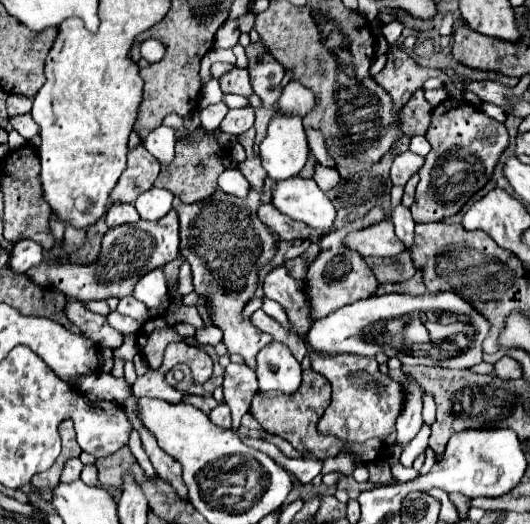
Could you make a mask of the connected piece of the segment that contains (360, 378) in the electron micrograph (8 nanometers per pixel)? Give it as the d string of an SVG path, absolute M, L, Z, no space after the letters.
M308 346L312 368L326 376L332 386L332 402L318 422L322 434L334 434L344 442L366 442L368 438L386 438L402 410L402 386L378 370L374 356L320 354Z

